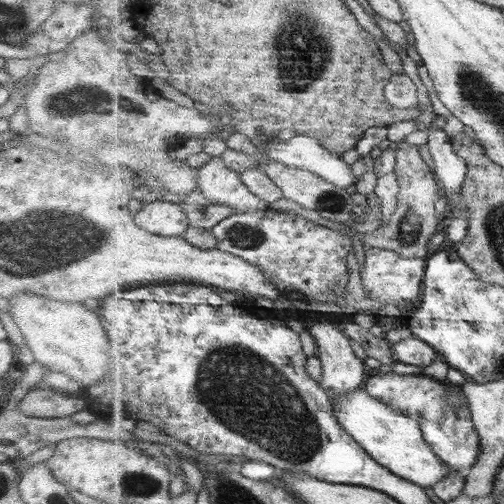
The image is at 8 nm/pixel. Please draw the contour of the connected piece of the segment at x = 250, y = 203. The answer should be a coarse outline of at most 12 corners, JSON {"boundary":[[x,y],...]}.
{"boundary":[[221,157],[199,168],[199,190],[237,212],[268,207]]}

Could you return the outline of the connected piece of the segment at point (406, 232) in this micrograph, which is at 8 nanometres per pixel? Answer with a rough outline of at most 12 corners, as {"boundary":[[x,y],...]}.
{"boundary":[[417,145],[397,150],[400,188],[390,220],[364,251],[427,258],[439,228],[443,186]]}

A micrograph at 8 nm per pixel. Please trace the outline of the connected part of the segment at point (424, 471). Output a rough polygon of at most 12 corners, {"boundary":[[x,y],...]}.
{"boundary":[[358,388],[333,400],[379,464],[434,486],[456,473],[413,417]]}

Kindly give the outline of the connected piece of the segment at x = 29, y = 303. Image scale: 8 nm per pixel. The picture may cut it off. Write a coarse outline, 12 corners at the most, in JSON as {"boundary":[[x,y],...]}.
{"boundary":[[29,294],[7,306],[35,364],[80,389],[103,380],[95,312]]}

